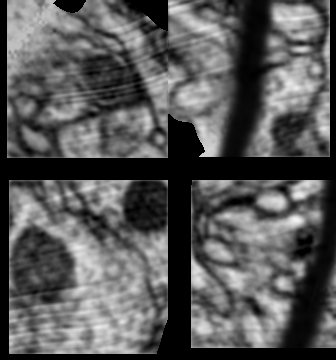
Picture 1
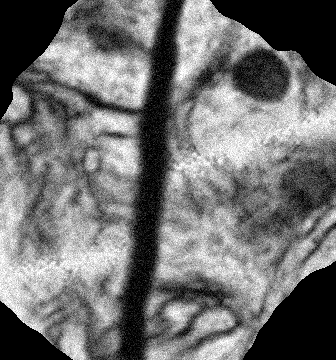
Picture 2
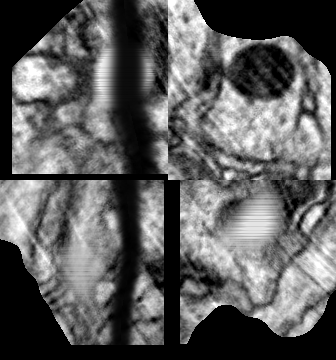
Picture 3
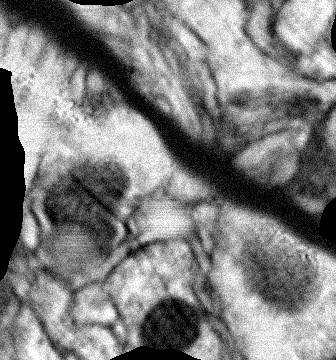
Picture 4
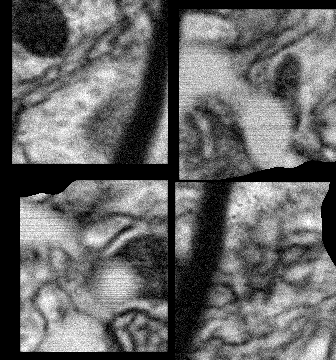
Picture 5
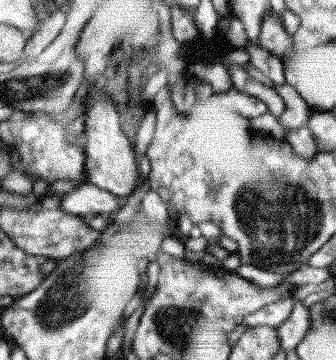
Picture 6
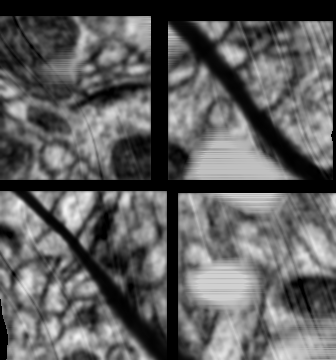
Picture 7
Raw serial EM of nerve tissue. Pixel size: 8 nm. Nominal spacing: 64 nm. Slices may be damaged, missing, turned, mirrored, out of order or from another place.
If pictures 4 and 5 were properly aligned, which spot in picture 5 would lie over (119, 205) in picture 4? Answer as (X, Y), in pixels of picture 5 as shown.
(150, 298)

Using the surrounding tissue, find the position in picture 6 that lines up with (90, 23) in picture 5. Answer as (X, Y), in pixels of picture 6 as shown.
(175, 286)

